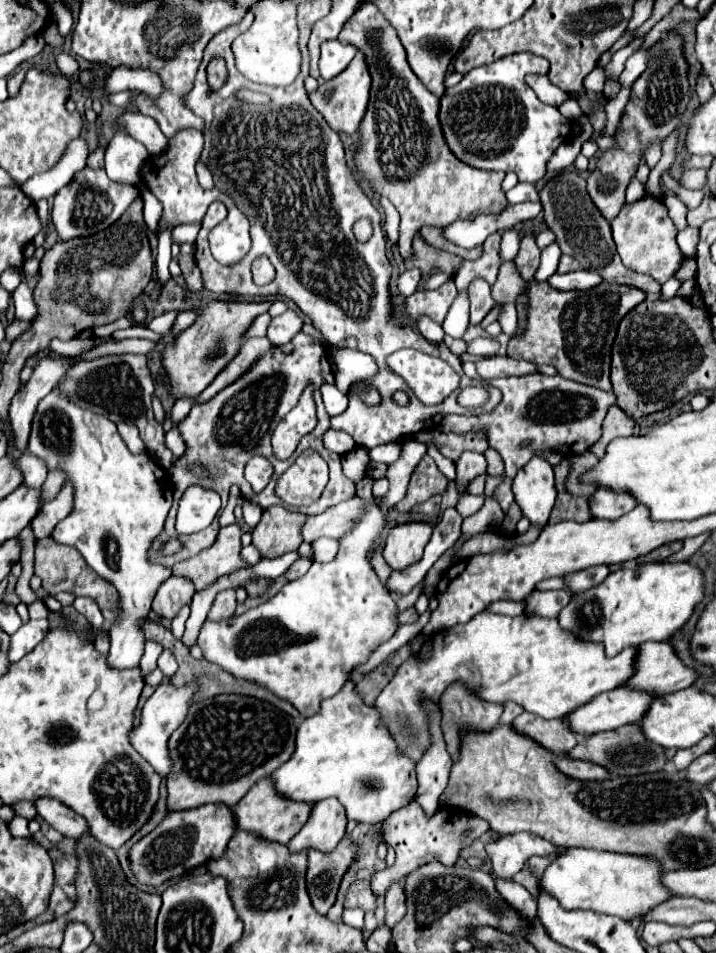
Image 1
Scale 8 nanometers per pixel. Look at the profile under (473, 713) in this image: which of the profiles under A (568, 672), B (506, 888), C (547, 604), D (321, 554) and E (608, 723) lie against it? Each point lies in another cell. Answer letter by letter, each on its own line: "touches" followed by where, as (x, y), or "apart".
A: touches (468, 689)
B: apart
C: apart
D: apart
E: apart

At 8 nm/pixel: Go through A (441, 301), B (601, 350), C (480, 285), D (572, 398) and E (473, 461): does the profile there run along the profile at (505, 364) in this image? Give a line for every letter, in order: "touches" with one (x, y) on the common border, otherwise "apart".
A: apart
B: touches (522, 359)
C: apart
D: touches (512, 375)
E: apart

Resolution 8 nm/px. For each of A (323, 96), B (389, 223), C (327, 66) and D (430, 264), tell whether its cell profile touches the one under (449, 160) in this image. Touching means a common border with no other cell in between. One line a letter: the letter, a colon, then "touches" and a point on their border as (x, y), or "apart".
A: touches (369, 87)
B: touches (398, 213)
C: touches (348, 43)
D: touches (412, 247)

